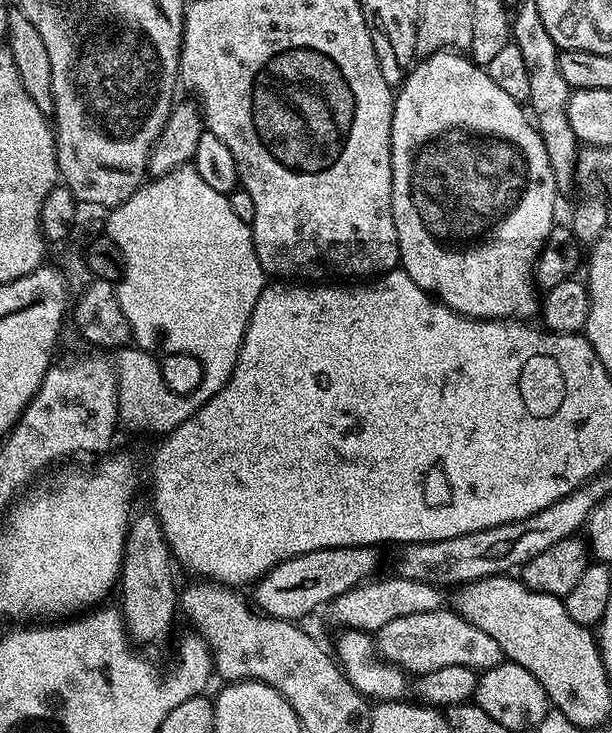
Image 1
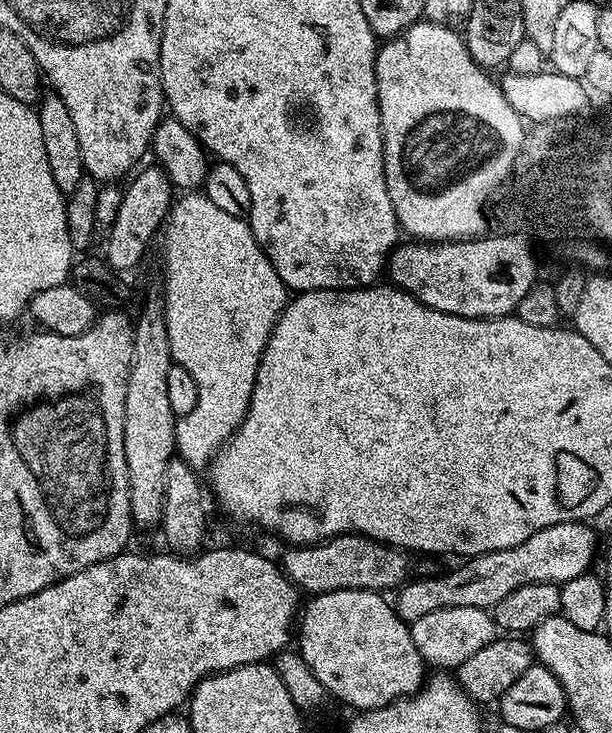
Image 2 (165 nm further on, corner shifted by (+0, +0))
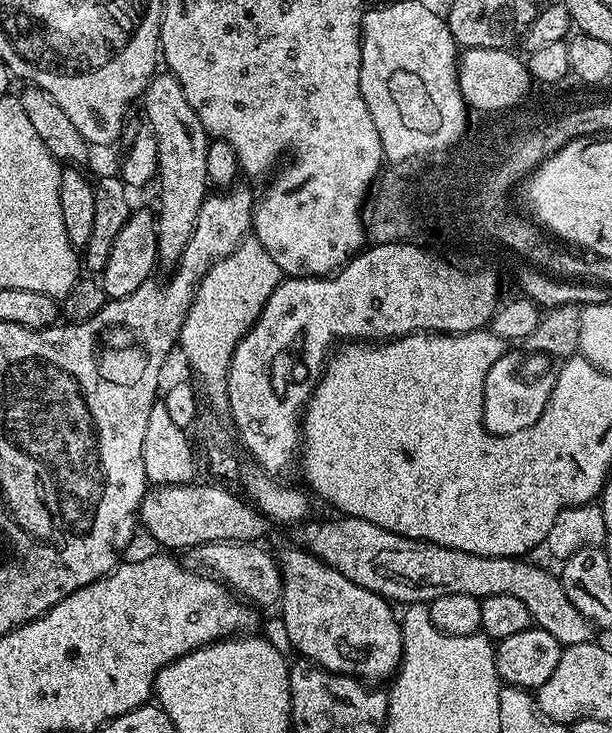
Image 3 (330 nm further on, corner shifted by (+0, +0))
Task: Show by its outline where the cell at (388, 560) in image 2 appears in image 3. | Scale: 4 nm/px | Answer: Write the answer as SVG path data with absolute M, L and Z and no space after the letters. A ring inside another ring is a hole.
M214 542L191 549L191 563L203 570L214 580L228 585L237 596L257 609L279 605L284 594L284 583L277 557L263 548L263 543L253 542Z

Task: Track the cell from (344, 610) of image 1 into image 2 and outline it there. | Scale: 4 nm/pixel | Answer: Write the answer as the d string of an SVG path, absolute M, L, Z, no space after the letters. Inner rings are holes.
M571 520L565 524L555 524L546 526L546 530L538 530L538 534L530 534L526 542L518 542L518 546L510 546L506 550L494 550L481 556L467 557L457 566L453 572L448 572L445 576L428 574L424 580L409 579L395 593L394 607L403 620L413 621L422 618L425 614L431 614L433 610L446 610L450 606L474 606L475 608L492 609L495 604L502 602L506 594L511 594L518 590L518 586L526 586L530 582L550 582L563 586L570 582L570 578L578 578L582 573L589 571L593 567L592 559L596 556L596 532L593 525L588 522Z

